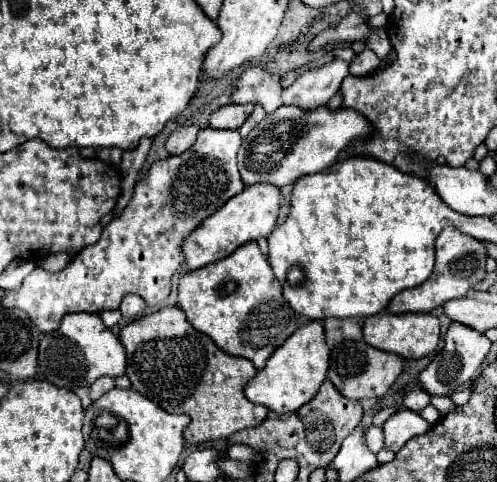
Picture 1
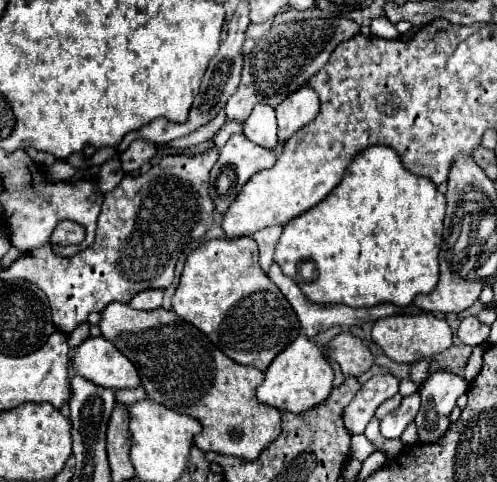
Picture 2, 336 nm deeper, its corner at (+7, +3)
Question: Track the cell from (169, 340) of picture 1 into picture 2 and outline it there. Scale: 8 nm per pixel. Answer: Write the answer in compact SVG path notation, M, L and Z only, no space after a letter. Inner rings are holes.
M114 302L112 306L106 306L102 310L100 330L102 330L102 336L108 338L136 366L142 388L146 390L150 400L160 402L174 412L192 416L202 424L202 432L194 436L194 444L202 452L214 450L220 454L254 460L260 454L260 450L264 450L264 446L268 446L268 442L278 438L280 412L272 406L260 404L254 394L256 388L264 380L264 372L260 372L252 366L242 366L238 362L232 362L208 340L206 334L202 334L196 326L178 318L172 310L164 310L164 308L134 310L128 304Z

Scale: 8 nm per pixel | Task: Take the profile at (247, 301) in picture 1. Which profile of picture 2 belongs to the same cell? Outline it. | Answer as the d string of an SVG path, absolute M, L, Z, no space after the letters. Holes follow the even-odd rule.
M238 238L238 240L208 240L200 244L188 258L180 276L180 284L176 294L172 296L172 310L186 322L194 324L202 330L218 350L222 350L228 358L238 364L254 366L258 370L266 370L276 354L280 354L294 338L300 336L300 322L296 312L278 290L278 286L262 272L258 264L258 246L254 238Z

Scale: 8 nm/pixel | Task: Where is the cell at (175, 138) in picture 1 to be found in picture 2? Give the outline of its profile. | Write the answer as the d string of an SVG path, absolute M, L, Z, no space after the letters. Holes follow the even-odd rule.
M136 140L128 146L128 150L124 150L120 154L120 162L122 162L122 168L126 172L134 172L138 170L142 164L150 162L156 154L156 146L154 142L146 142L146 140Z

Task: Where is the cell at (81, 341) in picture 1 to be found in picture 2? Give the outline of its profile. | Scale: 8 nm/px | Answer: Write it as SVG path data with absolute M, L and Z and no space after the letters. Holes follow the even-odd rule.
M90 336L82 344L72 348L70 368L78 376L110 390L140 386L140 378L132 362L102 336Z

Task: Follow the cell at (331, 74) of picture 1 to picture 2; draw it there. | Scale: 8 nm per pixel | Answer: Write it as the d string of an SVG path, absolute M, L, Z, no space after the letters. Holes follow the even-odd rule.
M308 84L300 86L300 90L292 92L280 106L276 106L278 138L288 140L294 132L312 122L318 110L320 110L318 94Z

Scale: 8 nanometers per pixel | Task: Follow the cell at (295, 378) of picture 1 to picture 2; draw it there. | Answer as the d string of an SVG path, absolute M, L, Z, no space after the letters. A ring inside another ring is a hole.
M300 336L292 344L288 344L278 354L278 358L272 360L272 366L268 366L268 370L264 374L266 374L266 378L258 386L256 398L262 404L278 408L280 412L288 410L294 414L300 414L300 412L324 402L324 398L328 398L328 394L332 390L332 378L334 378L334 370L332 370L330 362L326 360L324 350L318 344L314 344L308 336Z

